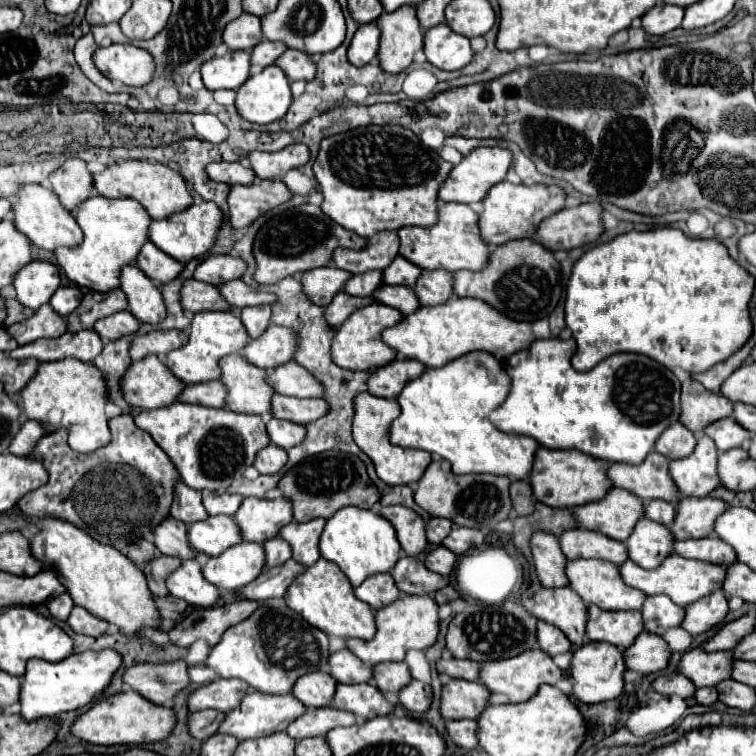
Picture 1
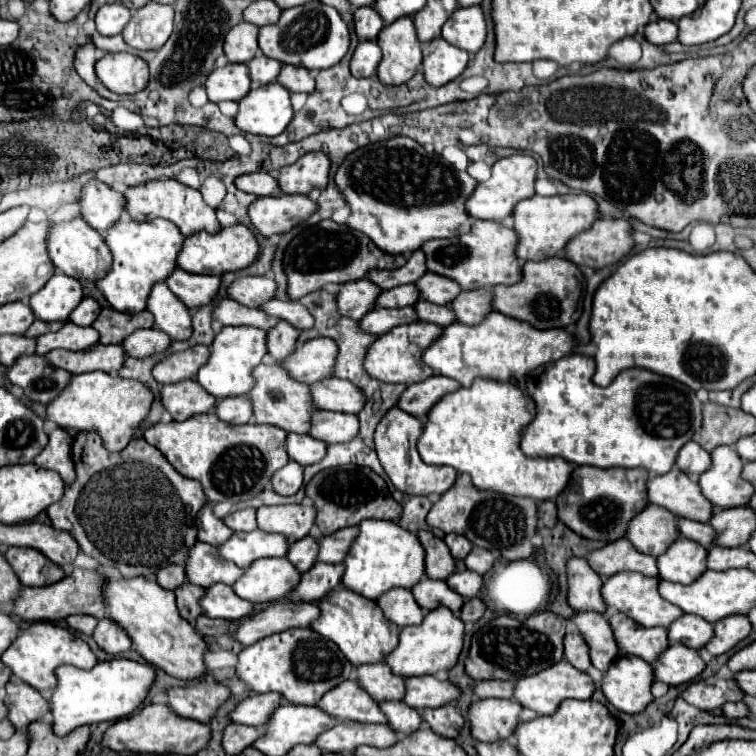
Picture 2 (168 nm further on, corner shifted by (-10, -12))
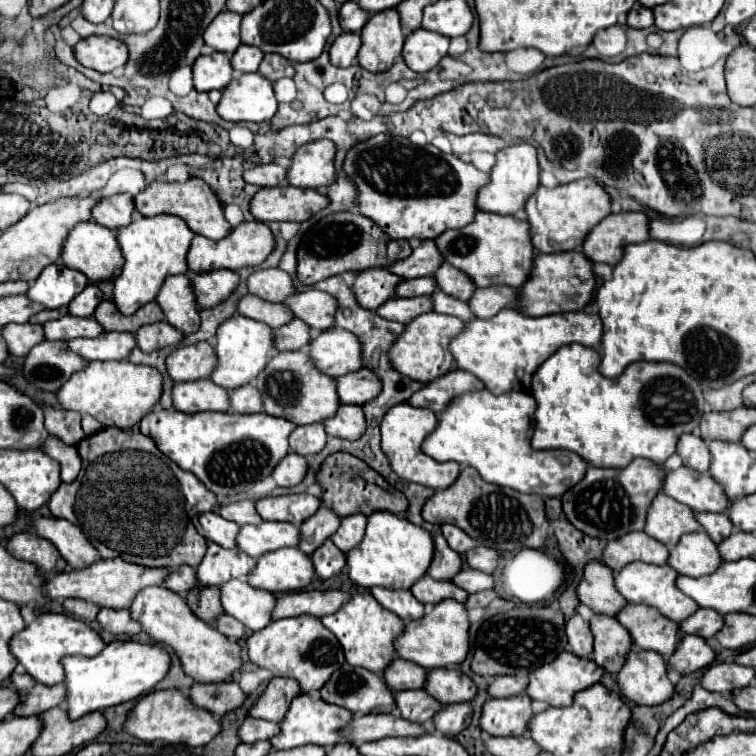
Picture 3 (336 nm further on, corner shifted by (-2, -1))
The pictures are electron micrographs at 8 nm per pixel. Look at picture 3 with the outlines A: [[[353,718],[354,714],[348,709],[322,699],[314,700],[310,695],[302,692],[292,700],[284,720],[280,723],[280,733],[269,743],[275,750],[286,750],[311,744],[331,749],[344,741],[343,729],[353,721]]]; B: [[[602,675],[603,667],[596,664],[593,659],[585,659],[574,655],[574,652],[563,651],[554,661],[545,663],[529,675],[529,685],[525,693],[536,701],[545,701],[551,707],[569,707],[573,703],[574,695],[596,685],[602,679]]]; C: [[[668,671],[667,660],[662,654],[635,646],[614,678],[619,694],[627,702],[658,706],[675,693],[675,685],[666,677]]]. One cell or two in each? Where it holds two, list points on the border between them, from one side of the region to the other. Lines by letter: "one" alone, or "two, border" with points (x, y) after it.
A: one
B: one
C: one

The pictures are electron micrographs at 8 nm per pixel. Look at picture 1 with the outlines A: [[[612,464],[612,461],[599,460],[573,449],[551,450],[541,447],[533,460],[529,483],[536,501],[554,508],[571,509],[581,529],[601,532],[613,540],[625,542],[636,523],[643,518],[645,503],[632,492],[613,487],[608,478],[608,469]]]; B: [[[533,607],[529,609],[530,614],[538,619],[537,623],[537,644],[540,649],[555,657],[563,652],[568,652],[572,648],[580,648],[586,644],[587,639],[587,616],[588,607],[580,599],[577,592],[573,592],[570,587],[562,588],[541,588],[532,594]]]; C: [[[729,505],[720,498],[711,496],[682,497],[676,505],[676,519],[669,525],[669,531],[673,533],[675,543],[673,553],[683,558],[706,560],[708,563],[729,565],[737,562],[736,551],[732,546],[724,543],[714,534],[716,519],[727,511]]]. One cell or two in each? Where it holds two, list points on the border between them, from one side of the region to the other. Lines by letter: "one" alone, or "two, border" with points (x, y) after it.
A: two, border (612, 486), (599, 500), (577, 505), (571, 509)
B: two, border (539, 621), (543, 620), (555, 625), (574, 647)
C: two, border (713, 534), (705, 537), (675, 541)

